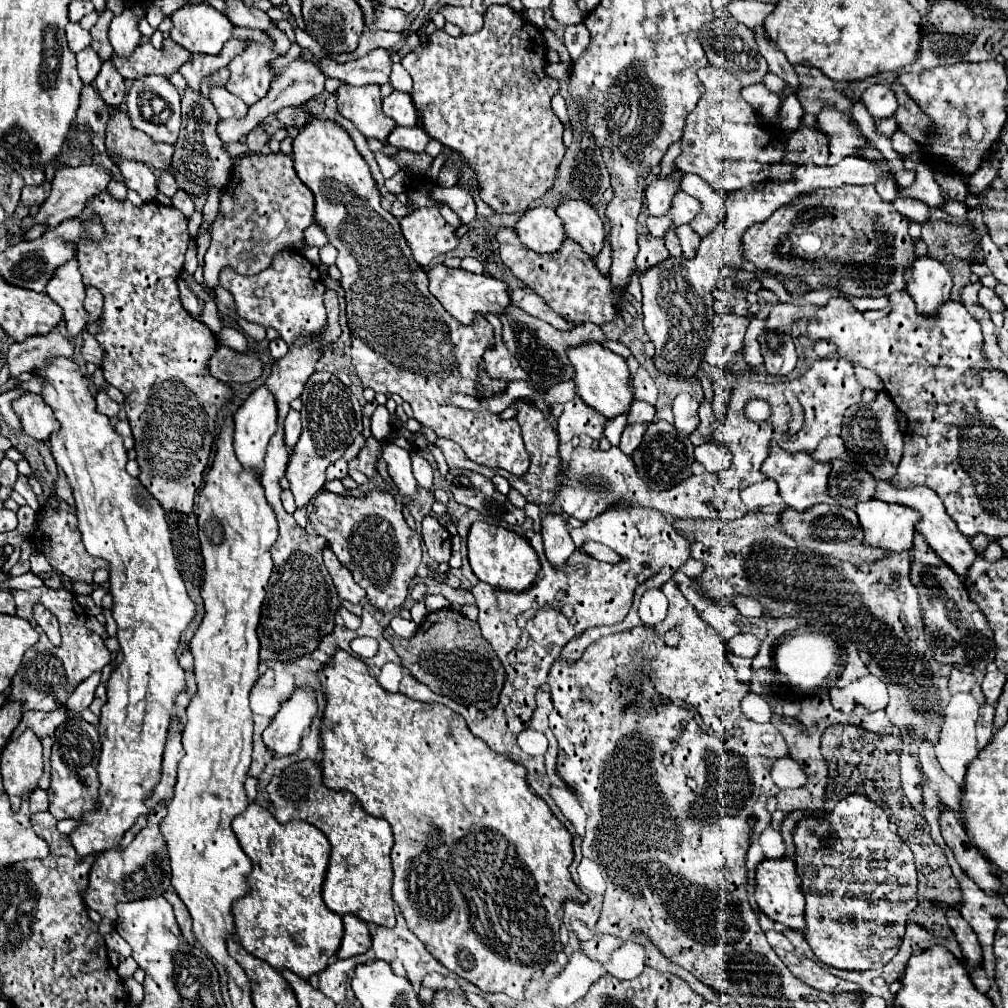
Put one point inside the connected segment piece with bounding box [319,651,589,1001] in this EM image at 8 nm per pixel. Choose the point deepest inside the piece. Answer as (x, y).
(483, 899)

